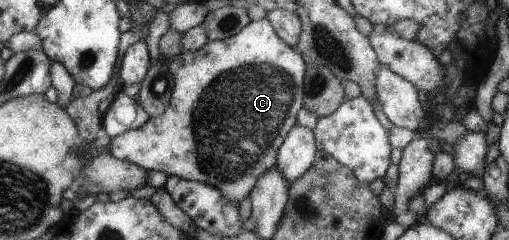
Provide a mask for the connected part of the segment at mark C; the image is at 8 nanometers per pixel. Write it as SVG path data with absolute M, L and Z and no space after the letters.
M256 19L250 21L240 32L224 40L210 41L202 48L195 51L184 51L169 61L169 67L173 74L173 93L168 103L168 108L158 116L149 119L138 128L127 130L118 136L112 137L108 146L108 153L114 158L128 161L144 168L147 171L162 171L168 176L174 175L180 179L189 181L200 181L208 183L218 188L218 190L231 202L237 205L249 196L254 188L256 181L266 172L277 164L277 152L280 145L284 142L286 135L292 127L297 124L297 112L303 106L304 77L307 64L304 57L294 47L286 44L282 40L276 29L272 26L270 19Z

